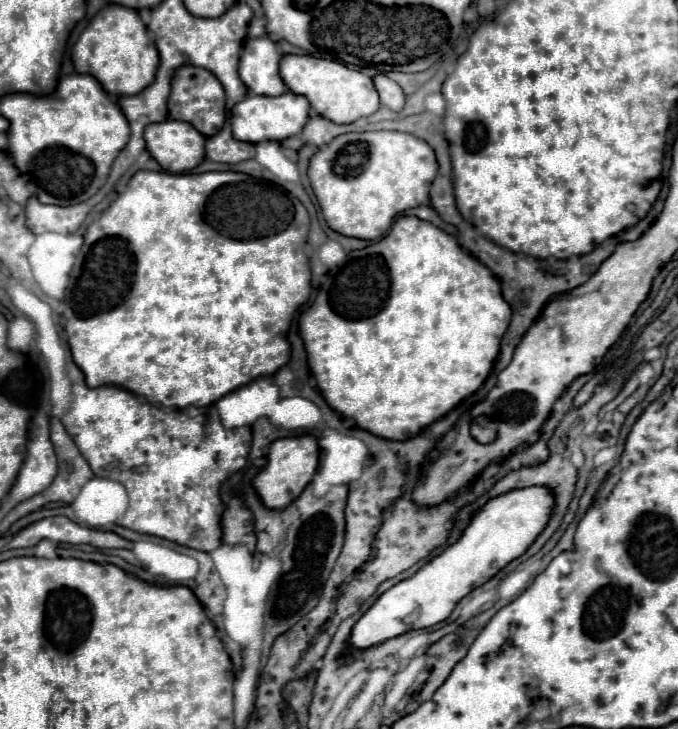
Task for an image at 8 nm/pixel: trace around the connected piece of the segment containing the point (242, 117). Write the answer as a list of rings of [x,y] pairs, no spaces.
[[[290,90],[274,98],[250,94],[248,98],[244,98],[232,108],[232,134],[236,140],[244,140],[244,142],[262,142],[262,140],[282,142],[284,138],[290,138],[302,132],[308,120],[308,112],[310,112],[308,100]]]

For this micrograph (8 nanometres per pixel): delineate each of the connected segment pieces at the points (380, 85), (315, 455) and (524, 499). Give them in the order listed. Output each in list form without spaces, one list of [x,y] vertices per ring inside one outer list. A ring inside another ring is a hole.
[[[378,74],[374,78],[374,84],[376,84],[376,90],[380,94],[380,102],[384,106],[388,106],[390,110],[396,110],[396,112],[400,112],[404,108],[406,94],[404,94],[404,90],[394,80],[390,80],[384,74]]]
[[[302,434],[302,436],[286,436],[278,438],[270,446],[268,454],[268,464],[266,468],[254,478],[254,486],[264,500],[268,508],[286,508],[290,502],[294,502],[300,492],[312,482],[312,476],[318,468],[318,458],[320,458],[320,446],[318,440],[312,434]]]
[[[542,486],[512,490],[504,496],[490,500],[472,518],[470,526],[464,530],[456,544],[448,546],[440,556],[422,566],[412,578],[398,582],[374,602],[374,606],[356,622],[352,630],[352,648],[370,648],[408,630],[428,628],[446,620],[458,600],[488,582],[506,564],[510,564],[514,558],[522,556],[528,550],[528,546],[546,528],[552,510],[554,494],[550,492],[550,488]]]

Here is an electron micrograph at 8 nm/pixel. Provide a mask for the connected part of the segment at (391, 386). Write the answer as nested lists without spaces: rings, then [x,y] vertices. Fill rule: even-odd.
[[[400,216],[394,222],[392,230],[382,240],[370,244],[364,250],[350,252],[346,262],[328,274],[328,280],[322,284],[314,304],[300,316],[300,334],[302,334],[304,346],[306,346],[308,366],[318,382],[318,388],[320,388],[322,396],[326,398],[326,402],[336,412],[340,412],[346,418],[352,418],[356,422],[356,426],[360,426],[376,436],[382,436],[388,440],[408,440],[408,438],[416,436],[424,426],[428,426],[434,420],[448,414],[460,400],[474,394],[484,384],[484,380],[488,378],[492,364],[500,352],[500,340],[510,324],[510,314],[512,314],[512,310],[510,310],[508,302],[502,298],[498,278],[480,260],[476,260],[472,254],[468,254],[454,236],[450,236],[448,232],[440,230],[438,226],[434,226],[426,220],[420,220],[416,216]],[[430,308],[436,308],[436,314],[430,314],[428,312]]]

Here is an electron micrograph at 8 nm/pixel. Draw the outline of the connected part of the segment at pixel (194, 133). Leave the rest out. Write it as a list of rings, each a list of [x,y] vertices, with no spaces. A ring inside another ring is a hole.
[[[180,120],[150,124],[144,138],[148,152],[168,172],[188,172],[204,160],[206,138],[192,124]]]

